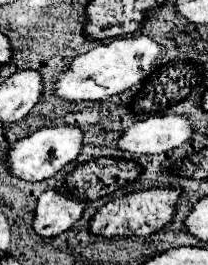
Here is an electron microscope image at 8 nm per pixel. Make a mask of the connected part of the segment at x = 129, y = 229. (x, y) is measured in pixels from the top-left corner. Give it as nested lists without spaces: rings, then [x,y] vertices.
[[[153,187],[147,191],[137,191],[125,197],[117,197],[103,205],[91,219],[91,233],[113,237],[113,235],[151,235],[161,231],[165,225],[169,225],[177,213],[177,201],[181,197],[181,187]]]

